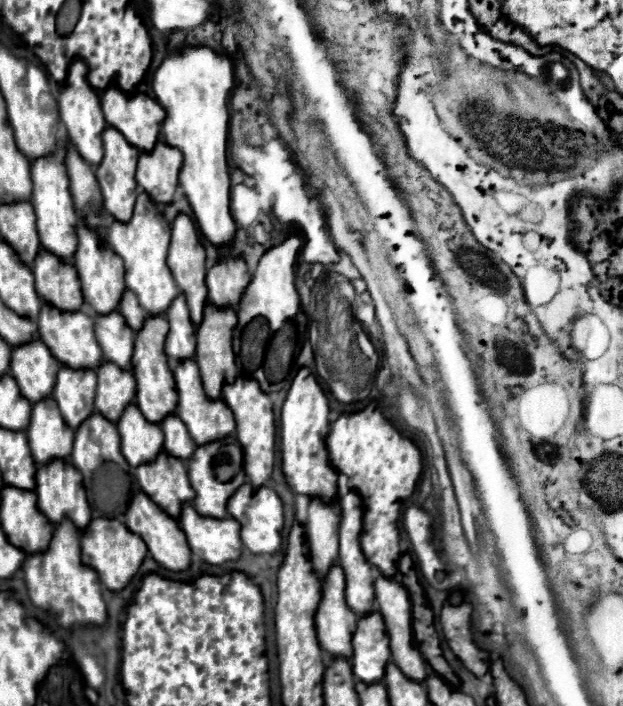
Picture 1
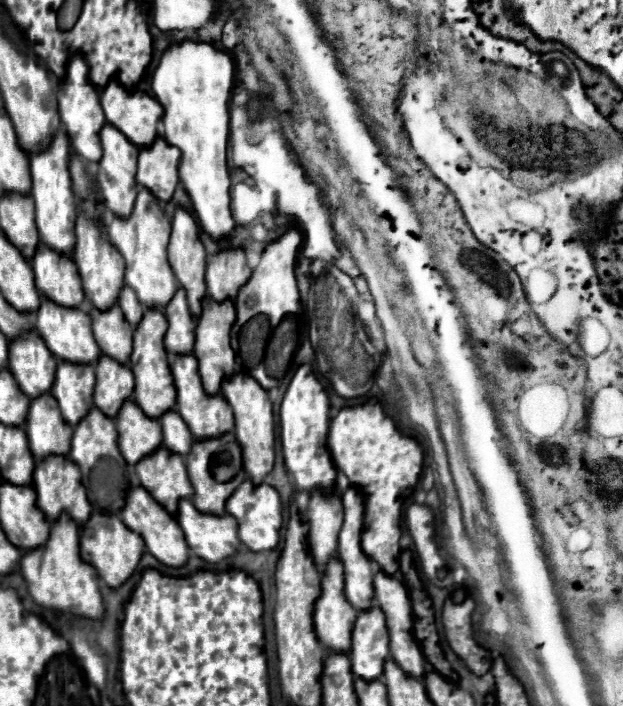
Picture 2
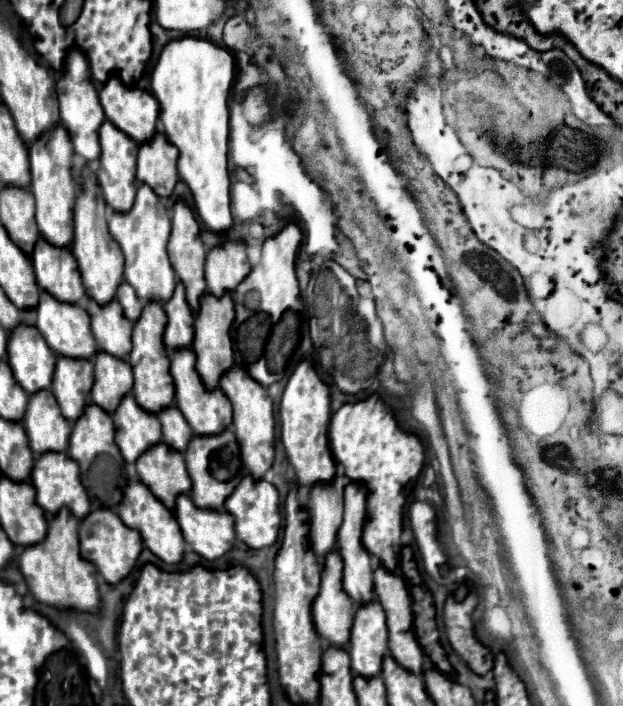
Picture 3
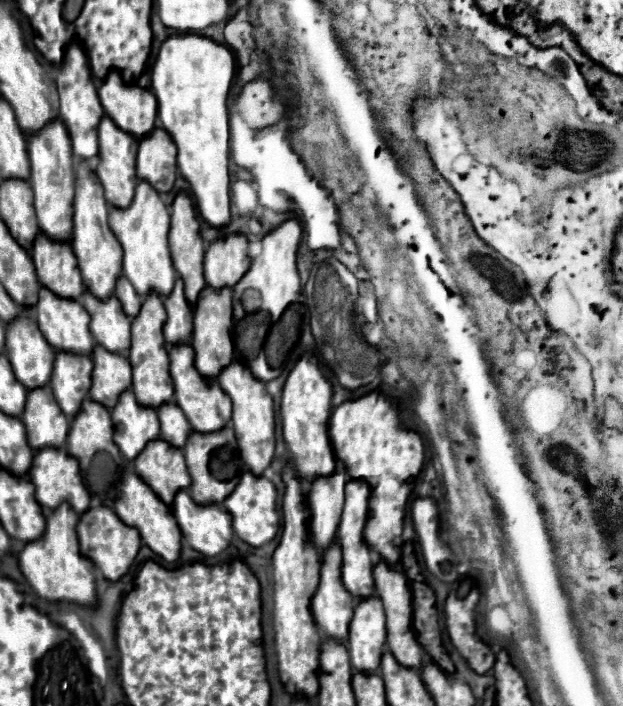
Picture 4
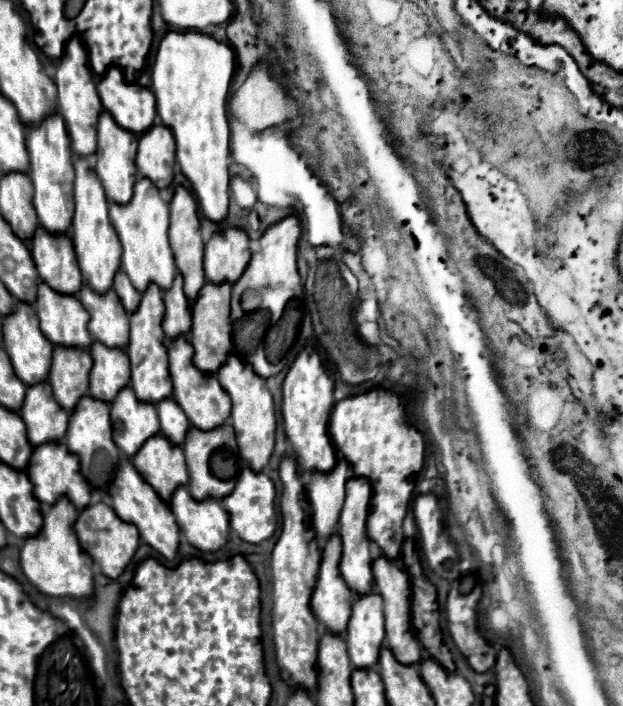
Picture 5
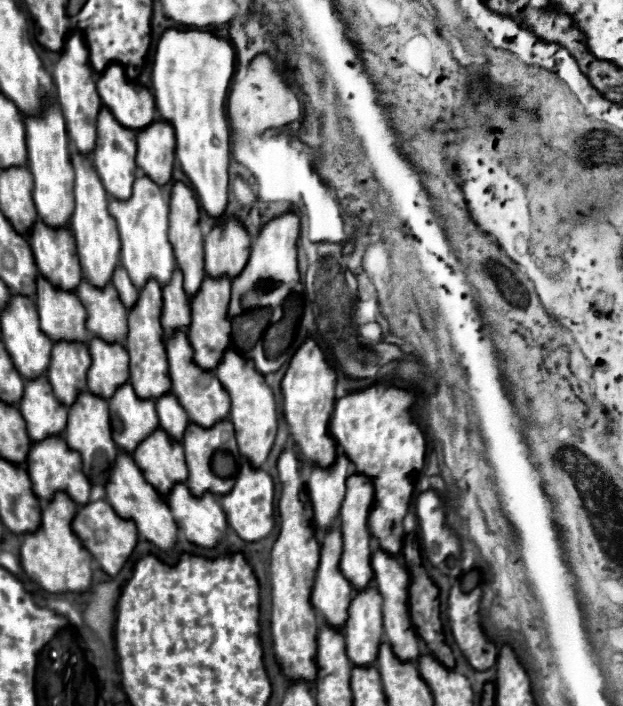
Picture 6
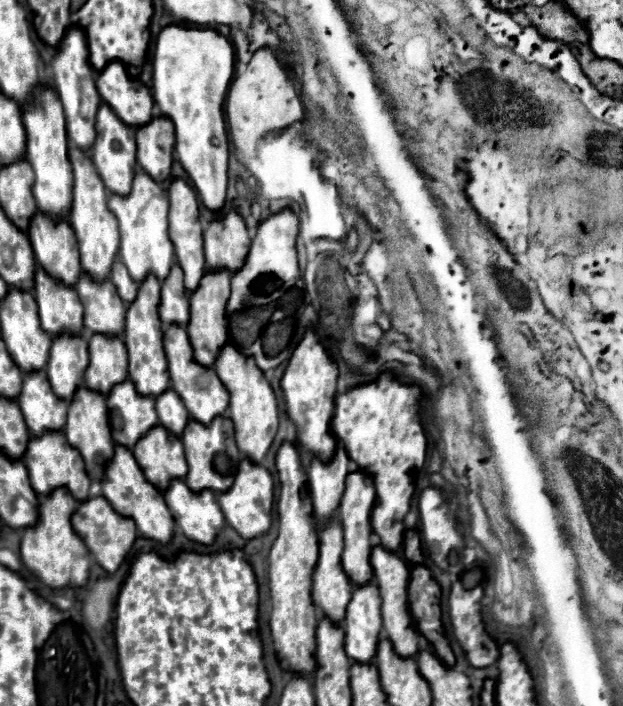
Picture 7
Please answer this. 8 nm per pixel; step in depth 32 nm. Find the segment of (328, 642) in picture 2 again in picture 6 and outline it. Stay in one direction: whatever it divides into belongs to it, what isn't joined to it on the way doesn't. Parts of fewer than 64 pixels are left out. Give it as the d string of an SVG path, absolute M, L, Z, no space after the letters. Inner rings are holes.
M332 526L328 532L324 532L322 546L320 546L320 564L318 564L316 576L314 576L312 606L334 628L342 628L344 626L344 622L348 618L348 606L350 606L350 602L354 598L352 586L348 584L348 580L344 580L344 574L340 572L340 556L342 556L342 536L340 536L340 528L338 526Z

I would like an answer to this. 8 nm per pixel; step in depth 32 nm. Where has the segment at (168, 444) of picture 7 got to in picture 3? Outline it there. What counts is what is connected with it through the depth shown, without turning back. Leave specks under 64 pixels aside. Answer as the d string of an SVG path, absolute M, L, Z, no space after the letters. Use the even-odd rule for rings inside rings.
M164 442L156 444L156 448L148 448L148 452L136 460L136 474L140 482L146 484L150 492L170 510L174 508L178 494L190 492L192 486L184 454L168 448Z

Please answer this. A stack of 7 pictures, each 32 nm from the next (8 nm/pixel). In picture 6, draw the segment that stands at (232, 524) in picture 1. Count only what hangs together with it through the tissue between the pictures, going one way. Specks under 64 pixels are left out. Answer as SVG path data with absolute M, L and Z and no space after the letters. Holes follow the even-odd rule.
M176 484L172 496L166 496L166 504L190 542L202 548L214 548L226 530L226 514L216 496L192 496L186 484Z

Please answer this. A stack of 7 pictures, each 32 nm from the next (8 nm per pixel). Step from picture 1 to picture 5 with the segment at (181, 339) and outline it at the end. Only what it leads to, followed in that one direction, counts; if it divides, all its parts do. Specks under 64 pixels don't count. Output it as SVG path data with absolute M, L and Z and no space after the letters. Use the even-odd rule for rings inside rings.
M176 274L172 286L164 292L164 334L168 338L176 338L178 334L188 334L192 326L190 300L182 290L182 276Z

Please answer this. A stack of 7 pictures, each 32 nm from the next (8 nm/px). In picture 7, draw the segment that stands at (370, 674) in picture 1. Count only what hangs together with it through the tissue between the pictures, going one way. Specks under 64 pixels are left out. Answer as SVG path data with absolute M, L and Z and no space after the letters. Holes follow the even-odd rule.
M376 580L352 588L352 600L348 602L342 628L346 654L356 662L370 662L376 654L382 630L380 594Z

